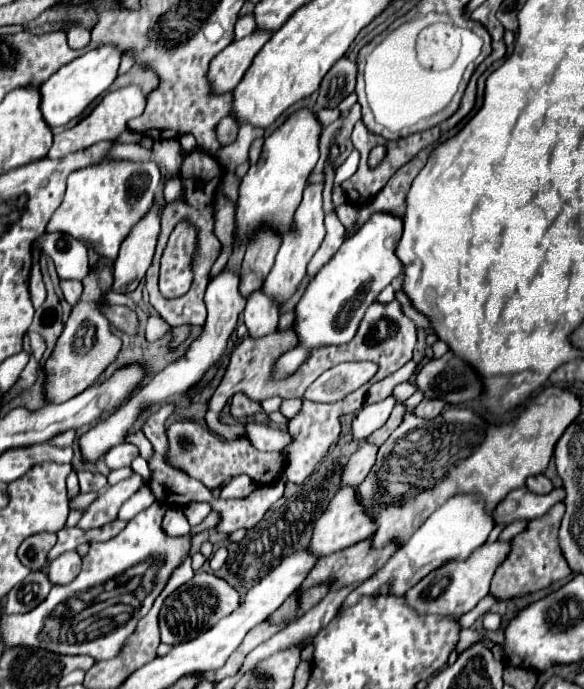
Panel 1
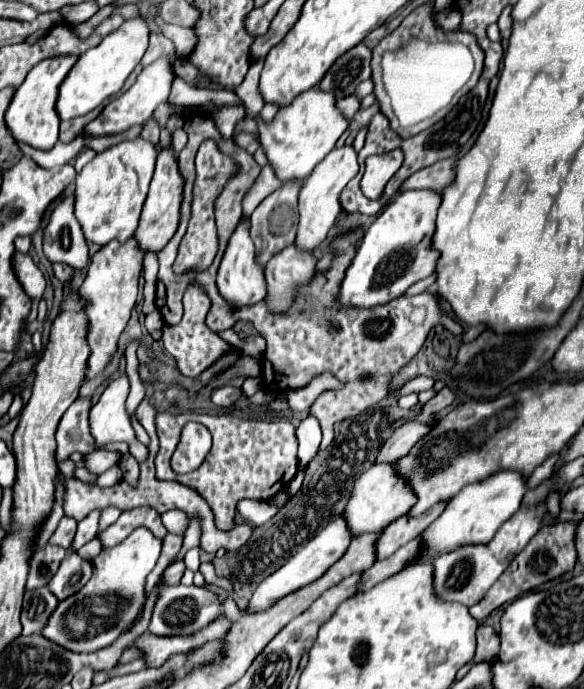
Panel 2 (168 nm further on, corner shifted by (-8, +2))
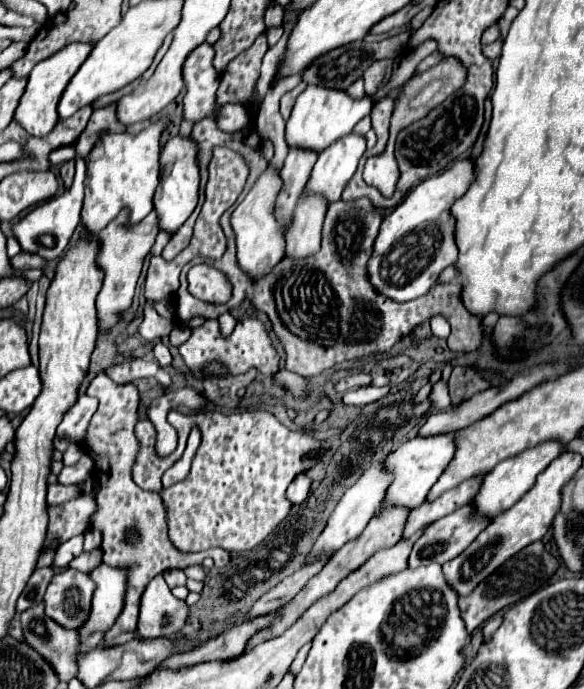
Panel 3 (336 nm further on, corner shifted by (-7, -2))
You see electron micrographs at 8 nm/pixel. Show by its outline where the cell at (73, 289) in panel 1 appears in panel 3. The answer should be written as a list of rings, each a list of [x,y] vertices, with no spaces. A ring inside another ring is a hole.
[[[20,251],[16,257],[12,257],[12,265],[16,269],[44,269],[46,263],[48,263],[46,259],[40,259],[38,255],[32,255],[26,251]]]

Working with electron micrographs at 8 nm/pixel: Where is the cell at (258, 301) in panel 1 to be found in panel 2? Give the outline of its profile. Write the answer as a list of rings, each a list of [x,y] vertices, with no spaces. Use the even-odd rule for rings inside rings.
[[[295,243],[281,249],[267,263],[267,305],[273,313],[281,313],[295,299],[297,287],[315,273],[317,257],[313,251],[299,249]]]

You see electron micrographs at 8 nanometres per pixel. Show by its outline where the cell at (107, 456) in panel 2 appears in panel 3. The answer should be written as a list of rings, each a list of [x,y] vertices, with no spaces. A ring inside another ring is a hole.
[[[82,455],[82,459],[76,465],[62,469],[62,473],[58,475],[58,481],[64,483],[64,485],[82,483],[84,479],[88,479],[90,473],[92,473],[92,461],[90,461],[88,455]]]

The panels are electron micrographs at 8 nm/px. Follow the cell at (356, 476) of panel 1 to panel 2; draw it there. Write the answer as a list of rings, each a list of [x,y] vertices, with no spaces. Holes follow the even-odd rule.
[[[407,421],[399,429],[395,429],[395,433],[383,443],[377,461],[393,461],[407,455],[413,449],[413,445],[417,445],[433,427],[435,427],[433,423],[427,425],[419,421]]]

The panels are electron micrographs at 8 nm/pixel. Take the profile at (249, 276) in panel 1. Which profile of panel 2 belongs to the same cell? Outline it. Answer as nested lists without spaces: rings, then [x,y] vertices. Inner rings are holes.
[[[297,179],[283,181],[283,185],[277,191],[273,191],[269,197],[265,197],[251,215],[251,239],[255,241],[257,257],[259,257],[259,263],[263,263],[263,265],[279,249],[283,249],[295,241],[297,223],[299,223],[299,211],[297,211],[299,187],[301,187],[301,181],[297,181]]]

